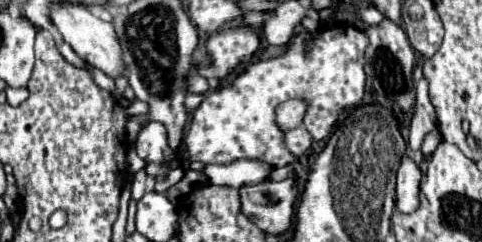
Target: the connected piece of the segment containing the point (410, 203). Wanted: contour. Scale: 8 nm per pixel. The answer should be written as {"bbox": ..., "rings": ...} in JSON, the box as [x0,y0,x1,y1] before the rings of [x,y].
{"bbox":[395,156,421,212],"rings":[[[405,156],[397,170],[397,200],[395,200],[395,212],[413,212],[419,204],[419,182],[421,182],[421,170],[415,166],[415,162]]]}

